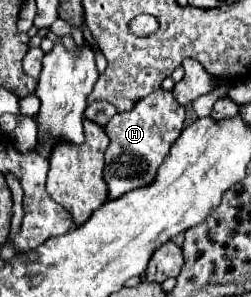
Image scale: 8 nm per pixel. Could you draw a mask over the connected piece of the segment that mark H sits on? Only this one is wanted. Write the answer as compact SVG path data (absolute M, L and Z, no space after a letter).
M159 89L137 101L127 113L117 113L105 127L109 135L109 147L105 151L105 181L109 185L109 199L119 199L121 195L153 183L157 169L165 161L171 145L183 131L185 109L175 103L171 91Z

